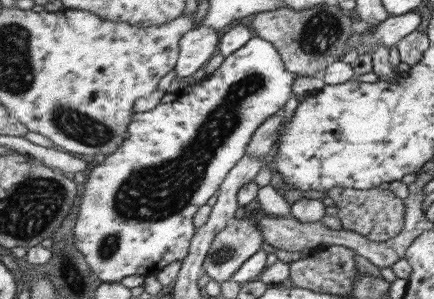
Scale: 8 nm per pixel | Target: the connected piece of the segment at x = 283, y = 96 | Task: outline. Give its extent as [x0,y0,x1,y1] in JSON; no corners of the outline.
[75,35,298,282]

